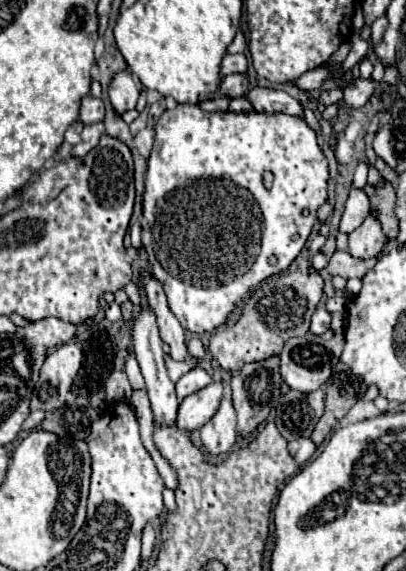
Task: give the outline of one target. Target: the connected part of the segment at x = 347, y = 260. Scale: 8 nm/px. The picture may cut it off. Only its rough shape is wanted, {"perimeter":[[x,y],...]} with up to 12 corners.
{"perimeter":[[336,250],[326,267],[331,276],[363,278],[377,258],[358,260]]}

